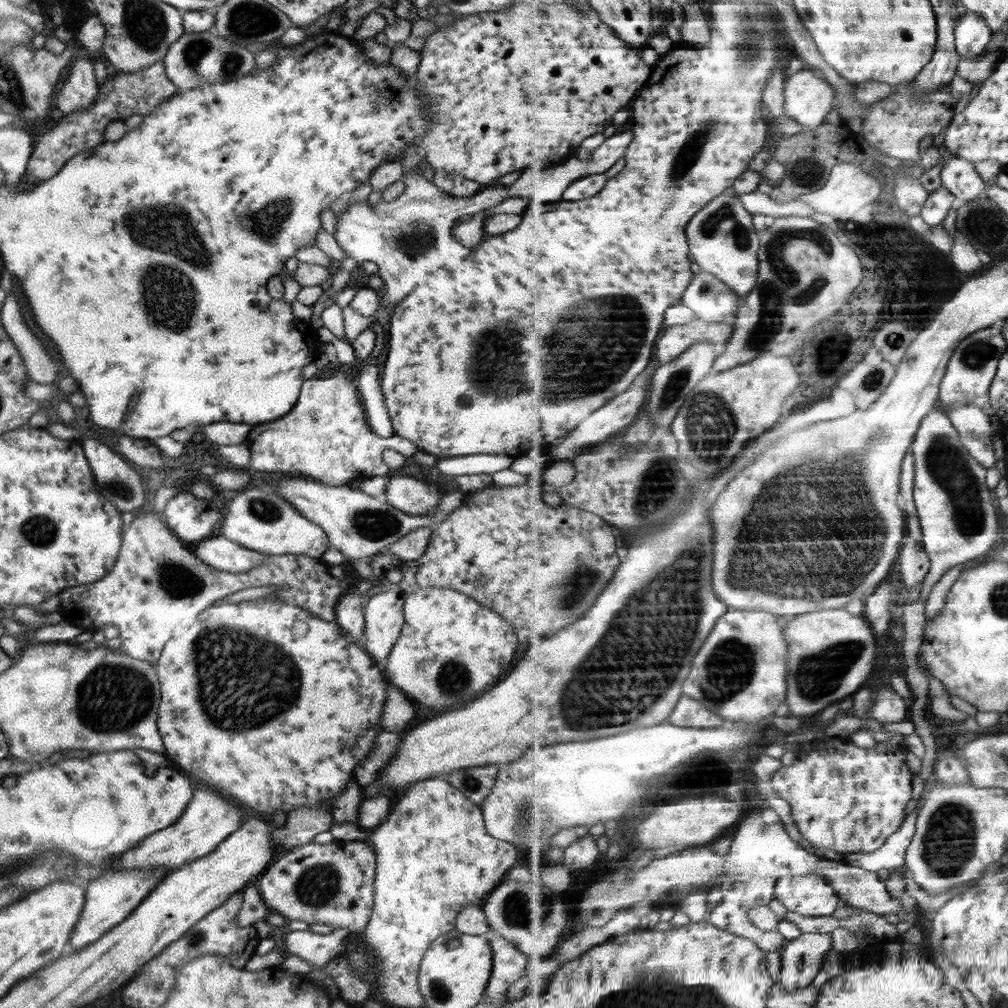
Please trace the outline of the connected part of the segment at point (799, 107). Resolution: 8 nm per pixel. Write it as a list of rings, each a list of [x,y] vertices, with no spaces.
[[[804,67],[787,80],[785,114],[794,121],[800,122],[806,128],[816,130],[826,122],[828,116],[833,112],[834,98],[836,98],[836,94],[834,94],[834,88],[830,86],[830,82],[818,78],[812,68]]]

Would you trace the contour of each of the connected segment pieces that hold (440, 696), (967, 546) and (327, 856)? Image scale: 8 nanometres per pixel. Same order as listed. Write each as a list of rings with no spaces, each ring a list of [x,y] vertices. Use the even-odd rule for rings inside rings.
[[[422,588],[413,594],[403,595],[404,625],[400,637],[388,655],[386,674],[388,680],[398,686],[408,698],[416,702],[450,711],[464,707],[477,698],[488,686],[493,686],[514,665],[516,652],[523,649],[524,636],[511,626],[500,614],[480,604],[474,598],[450,588]]]
[[[935,409],[924,419],[911,451],[917,470],[915,498],[925,550],[932,562],[932,573],[921,592],[921,598],[926,602],[946,572],[984,556],[998,544],[1000,522],[998,508],[994,506],[994,492],[987,481],[989,469],[962,442],[960,431],[948,413]]]
[[[310,841],[278,856],[255,880],[255,884],[264,904],[286,920],[329,924],[334,928],[344,928],[350,934],[362,934],[371,917],[374,904],[374,871],[376,871],[376,856],[365,841],[334,841],[329,844]]]

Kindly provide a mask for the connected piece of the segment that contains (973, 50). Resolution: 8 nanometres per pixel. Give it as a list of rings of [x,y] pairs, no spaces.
[[[967,12],[960,17],[956,29],[956,50],[962,58],[976,58],[988,50],[988,44],[992,42],[994,30],[986,22],[986,18],[974,12]]]

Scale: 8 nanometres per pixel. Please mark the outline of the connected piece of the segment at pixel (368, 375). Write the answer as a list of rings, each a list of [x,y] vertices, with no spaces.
[[[366,364],[360,372],[356,386],[372,432],[382,438],[390,438],[393,435],[393,426],[386,409],[378,367]]]

